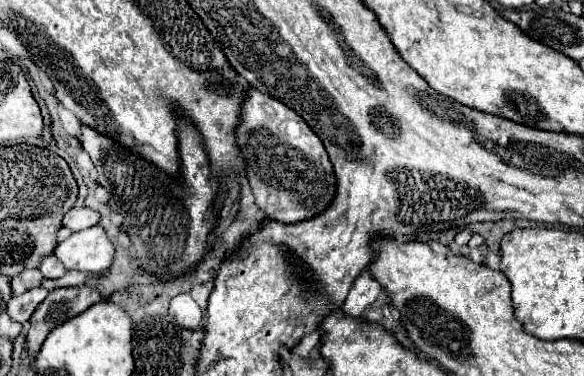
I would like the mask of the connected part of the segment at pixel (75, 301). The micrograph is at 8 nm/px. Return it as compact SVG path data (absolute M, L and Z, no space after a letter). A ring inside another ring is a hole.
M91 286L51 290L47 298L37 306L33 316L29 318L29 324L31 324L27 332L29 354L31 356L37 354L37 348L41 348L45 336L53 330L53 326L85 312L91 304L97 304L99 300L101 300L101 294Z

